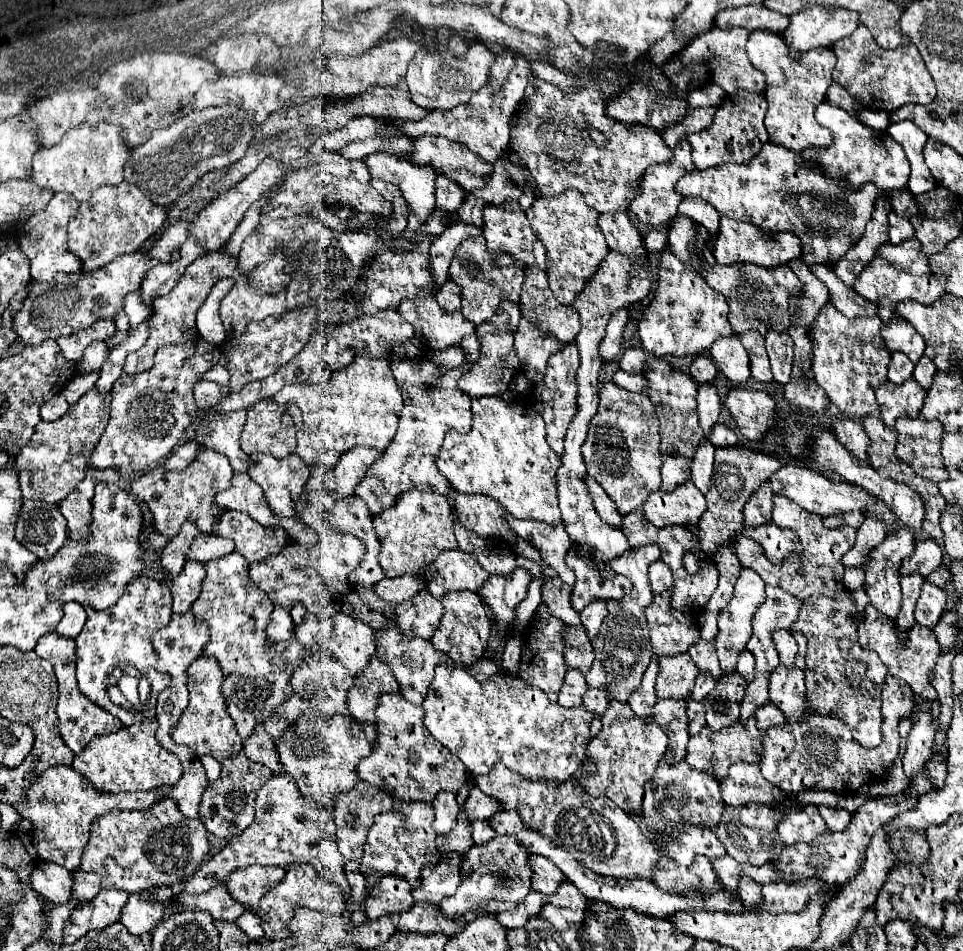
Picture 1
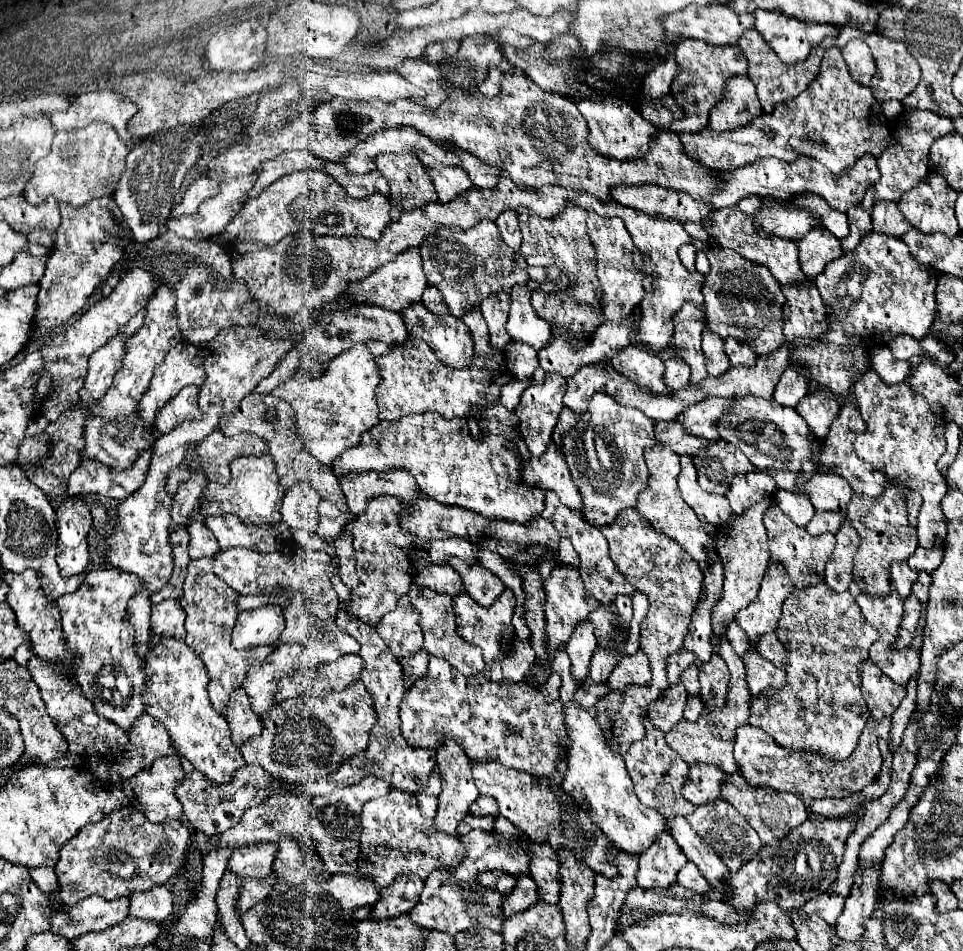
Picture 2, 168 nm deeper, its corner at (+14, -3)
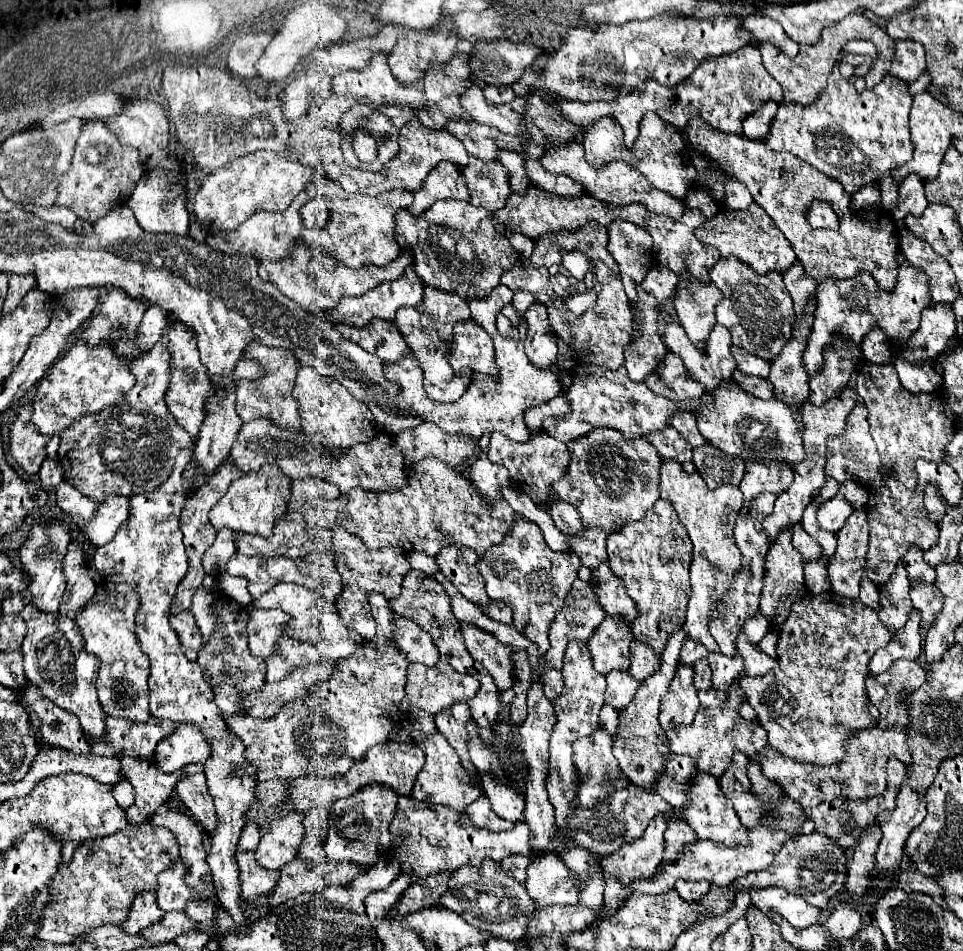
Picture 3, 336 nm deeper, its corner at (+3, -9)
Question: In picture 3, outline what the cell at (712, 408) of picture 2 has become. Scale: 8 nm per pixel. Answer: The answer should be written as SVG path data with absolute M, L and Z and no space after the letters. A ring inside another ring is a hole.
M678 412L678 414L674 414L670 426L676 428L676 430L680 432L680 436L682 436L690 446L708 444L708 440L700 434L700 430L698 430L698 426L696 426L696 414L692 414L692 412Z

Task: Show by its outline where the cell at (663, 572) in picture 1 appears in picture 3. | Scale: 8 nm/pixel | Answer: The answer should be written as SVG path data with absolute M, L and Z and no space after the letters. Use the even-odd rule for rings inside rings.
M606 616L596 634L588 640L594 668L602 676L612 670L628 670L632 640L634 634L630 624L622 622L619 616Z

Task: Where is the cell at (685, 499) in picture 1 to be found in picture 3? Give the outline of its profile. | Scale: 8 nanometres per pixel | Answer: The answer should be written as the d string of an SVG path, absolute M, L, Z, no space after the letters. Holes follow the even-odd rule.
M668 458L660 462L660 498L668 500L682 526L688 530L688 536L694 544L694 558L690 568L690 582L692 582L692 596L686 610L684 632L690 640L700 642L708 652L720 652L718 642L710 634L710 620L718 608L720 596L730 592L736 574L740 572L742 554L734 542L732 522L736 522L736 514L744 506L744 498L740 498L738 486L724 486L724 494L718 490L708 490L700 474L686 474L682 464Z

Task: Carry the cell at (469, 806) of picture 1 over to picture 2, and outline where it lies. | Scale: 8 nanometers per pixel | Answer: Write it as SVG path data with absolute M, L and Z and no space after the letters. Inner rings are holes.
M481 796L477 802L471 804L471 812L475 816L499 816L497 802L491 796Z

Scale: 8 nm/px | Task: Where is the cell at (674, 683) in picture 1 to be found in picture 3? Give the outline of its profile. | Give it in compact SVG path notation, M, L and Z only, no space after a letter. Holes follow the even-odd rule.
M690 638L684 642L682 650L680 650L680 658L678 658L678 664L684 664L684 666L694 666L696 660L700 658L706 658L708 656L708 650L704 650L704 646L700 646L698 642L692 642Z

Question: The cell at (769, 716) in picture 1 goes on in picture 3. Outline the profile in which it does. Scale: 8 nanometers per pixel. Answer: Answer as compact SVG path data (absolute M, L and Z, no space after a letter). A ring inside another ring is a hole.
M826 590L822 594L812 594L808 592L804 598L800 598L800 602L794 602L792 608L790 608L790 616L786 618L784 626L780 628L780 640L778 640L778 662L780 662L780 670L776 674L764 674L764 678L748 678L744 676L742 680L742 688L744 692L748 694L748 702L750 706L756 710L758 718L760 718L760 724L766 728L768 732L768 742L784 756L796 760L796 762L802 762L802 764L816 764L816 766L828 766L828 764L838 764L844 760L846 756L846 742L850 738L854 738L860 730L866 730L870 726L876 726L878 720L874 720L870 716L870 710L868 710L868 694L866 694L866 686L864 686L864 680L868 676L868 664L872 660L872 654L878 650L878 648L884 648L888 642L892 640L892 632L878 620L878 614L868 608L862 600L858 598L840 598L838 594L832 594L832 590Z

